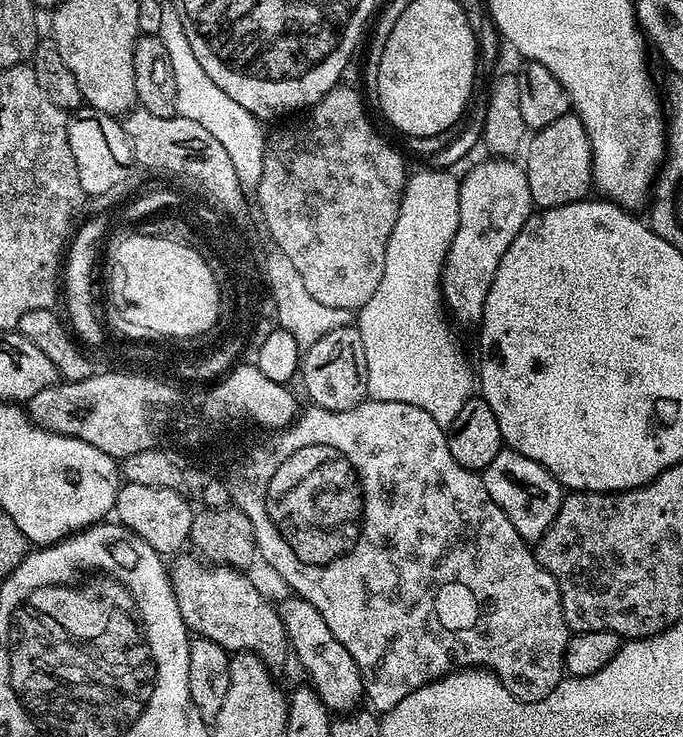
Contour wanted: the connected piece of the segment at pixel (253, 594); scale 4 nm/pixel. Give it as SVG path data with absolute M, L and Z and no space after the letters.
M180 554L176 560L170 564L170 579L174 598L178 602L178 610L184 619L184 625L188 627L189 633L196 636L205 636L214 642L218 642L230 654L238 652L253 652L260 657L269 669L277 670L290 660L290 645L288 635L284 629L284 623L279 611L270 601L264 600L264 596L247 580L243 571L226 568L223 566L213 566L195 555L184 556Z

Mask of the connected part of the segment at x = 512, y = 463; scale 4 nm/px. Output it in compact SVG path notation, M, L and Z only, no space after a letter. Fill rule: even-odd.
M511 450L500 451L498 458L484 468L482 479L492 501L510 518L521 538L529 542L540 540L550 530L550 522L554 522L566 495L565 489L541 464Z

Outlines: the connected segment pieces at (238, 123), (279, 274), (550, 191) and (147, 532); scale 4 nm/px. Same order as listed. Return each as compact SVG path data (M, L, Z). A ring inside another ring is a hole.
M171 6L160 10L160 41L166 46L166 54L170 54L170 66L174 66L174 82L178 85L176 95L176 111L179 115L190 118L190 122L198 122L198 126L206 126L206 130L218 139L230 154L230 162L240 168L240 179L246 184L258 186L262 178L262 162L264 161L264 145L266 132L263 132L261 121L256 119L246 106L238 106L226 90L221 90L210 79L210 74L202 70L202 62L194 58L194 50L190 50L190 38L186 38L186 26L182 26L182 18L178 18L176 9Z
M272 250L272 253L264 256L264 279L267 291L270 293L270 304L274 309L274 320L276 320L283 331L289 332L296 339L301 349L308 348L322 334L330 334L335 328L346 328L353 323L354 316L349 309L335 308L334 306L322 306L311 296L306 286L302 286L302 277L298 270L294 270L294 262L286 258L279 250ZM276 307L276 312L275 308Z
M566 114L550 122L550 126L539 129L533 136L536 137L532 141L529 139L526 144L526 150L528 148L526 171L533 205L543 210L585 199L593 187L592 147L578 117L575 114Z
M124 482L120 485L120 493L116 495L115 519L161 554L179 553L183 549L180 547L189 543L193 515L194 508L188 505L187 498L176 488L138 486Z

